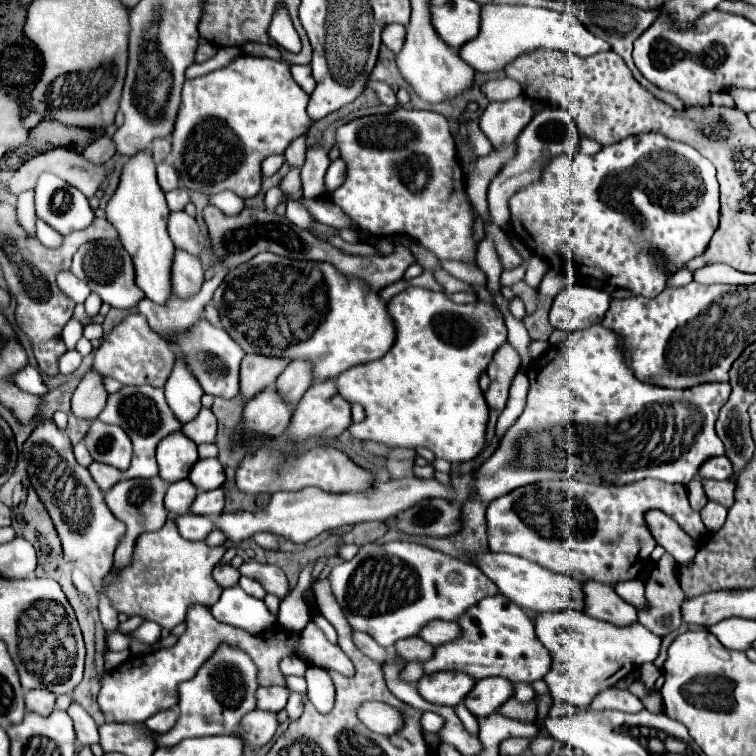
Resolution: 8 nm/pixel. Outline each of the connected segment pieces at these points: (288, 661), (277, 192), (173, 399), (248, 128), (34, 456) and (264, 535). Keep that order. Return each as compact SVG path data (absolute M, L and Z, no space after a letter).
M295 656L283 658L283 662L281 662L281 672L285 676L305 676L305 670L307 670L307 664Z
M278 186L267 191L265 195L265 205L267 209L277 207L284 199L284 194Z
M177 354L175 368L163 388L167 404L181 424L191 422L199 414L203 390L199 382L193 378L193 374L187 370L181 354Z
M237 56L225 68L187 80L181 92L175 132L171 132L171 160L183 186L203 194L231 190L241 198L257 196L261 190L261 162L271 154L283 154L287 144L311 126L305 112L307 100L309 96L291 76L289 64L271 58Z
M41 420L41 424L31 432L23 444L23 456L27 460L31 484L57 528L65 560L83 560L89 578L99 582L99 578L111 570L113 552L119 538L125 534L125 526L115 516L111 516L103 500L103 492L95 486L89 470L75 462L67 434L59 430L53 420Z
M261 532L261 534L255 534L255 536L251 536L249 540L253 540L253 542L257 542L261 548L265 548L265 550L275 550L277 548L277 536L275 534L269 534L269 532Z

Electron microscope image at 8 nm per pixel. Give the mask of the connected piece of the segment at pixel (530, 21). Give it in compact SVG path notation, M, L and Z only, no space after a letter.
M487 4L481 8L481 28L475 40L469 40L459 48L463 62L471 64L475 72L499 72L505 70L521 54L531 50L563 50L575 56L591 56L601 50L609 50L609 44L593 36L581 22L569 12L555 12L547 8L531 6L509 6L509 4Z

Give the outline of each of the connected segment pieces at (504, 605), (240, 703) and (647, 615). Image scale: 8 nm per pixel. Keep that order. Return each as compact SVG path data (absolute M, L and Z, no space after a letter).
M489 596L469 608L459 618L459 638L435 648L433 658L421 662L425 674L435 672L463 672L473 680L499 676L509 682L535 682L541 680L551 668L551 652L539 642L529 616L505 596Z
M221 646L211 660L207 660L195 678L179 684L179 722L167 734L155 734L155 746L175 746L185 738L197 736L221 736L235 734L241 718L255 708L255 690L257 690L257 668L251 658L237 648Z
M665 554L645 582L649 608L637 612L639 622L661 638L681 626L679 608L685 594L679 586L677 576L677 562L673 560L673 556Z

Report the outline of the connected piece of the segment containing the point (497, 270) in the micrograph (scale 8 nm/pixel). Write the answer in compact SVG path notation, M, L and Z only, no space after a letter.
M487 238L481 240L481 244L477 246L477 266L487 274L487 290L489 292L501 292L499 276L501 276L503 268L501 268L497 254L495 254L493 244Z

